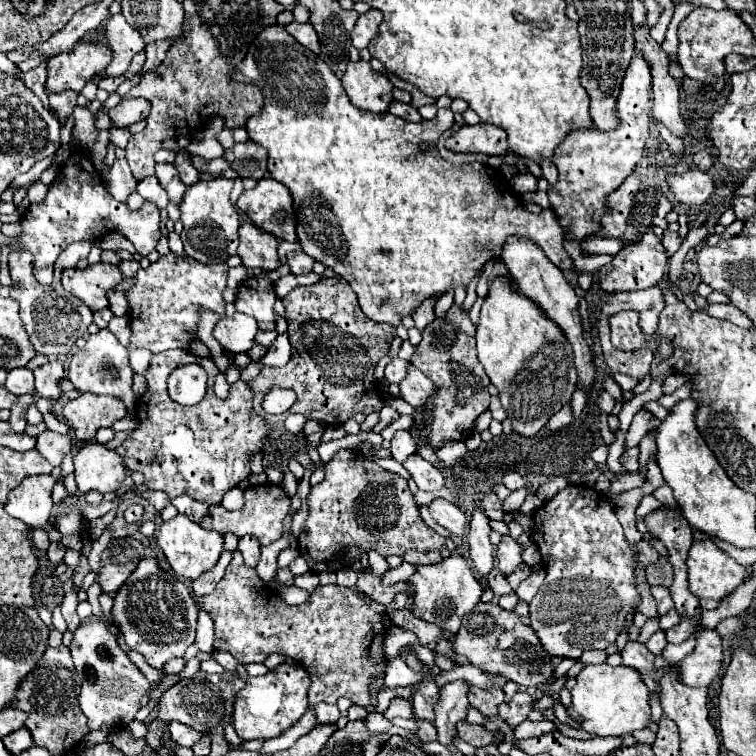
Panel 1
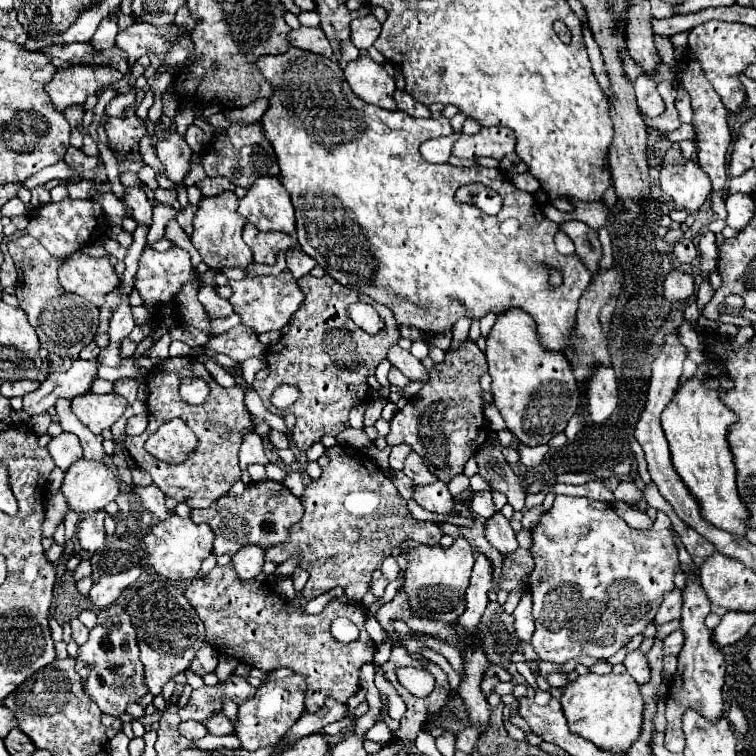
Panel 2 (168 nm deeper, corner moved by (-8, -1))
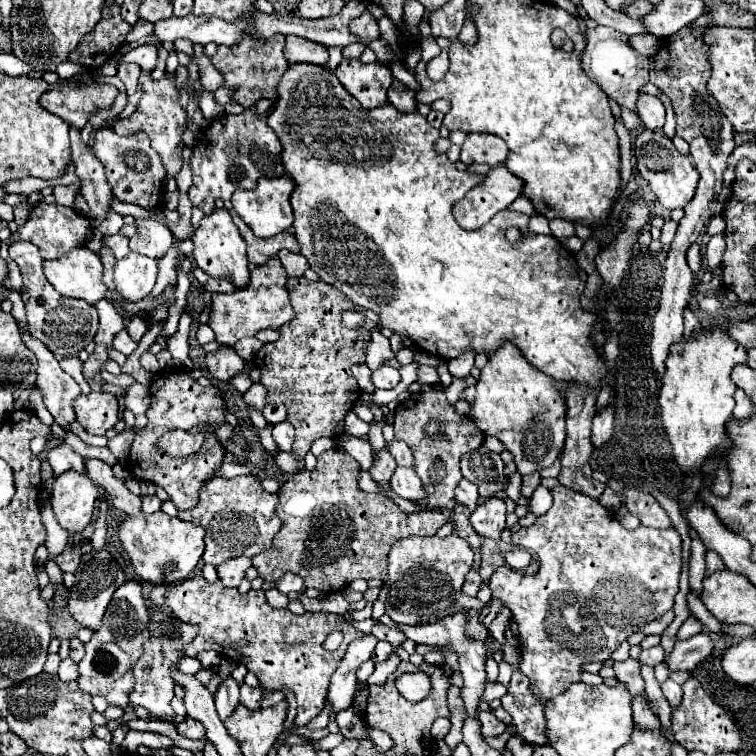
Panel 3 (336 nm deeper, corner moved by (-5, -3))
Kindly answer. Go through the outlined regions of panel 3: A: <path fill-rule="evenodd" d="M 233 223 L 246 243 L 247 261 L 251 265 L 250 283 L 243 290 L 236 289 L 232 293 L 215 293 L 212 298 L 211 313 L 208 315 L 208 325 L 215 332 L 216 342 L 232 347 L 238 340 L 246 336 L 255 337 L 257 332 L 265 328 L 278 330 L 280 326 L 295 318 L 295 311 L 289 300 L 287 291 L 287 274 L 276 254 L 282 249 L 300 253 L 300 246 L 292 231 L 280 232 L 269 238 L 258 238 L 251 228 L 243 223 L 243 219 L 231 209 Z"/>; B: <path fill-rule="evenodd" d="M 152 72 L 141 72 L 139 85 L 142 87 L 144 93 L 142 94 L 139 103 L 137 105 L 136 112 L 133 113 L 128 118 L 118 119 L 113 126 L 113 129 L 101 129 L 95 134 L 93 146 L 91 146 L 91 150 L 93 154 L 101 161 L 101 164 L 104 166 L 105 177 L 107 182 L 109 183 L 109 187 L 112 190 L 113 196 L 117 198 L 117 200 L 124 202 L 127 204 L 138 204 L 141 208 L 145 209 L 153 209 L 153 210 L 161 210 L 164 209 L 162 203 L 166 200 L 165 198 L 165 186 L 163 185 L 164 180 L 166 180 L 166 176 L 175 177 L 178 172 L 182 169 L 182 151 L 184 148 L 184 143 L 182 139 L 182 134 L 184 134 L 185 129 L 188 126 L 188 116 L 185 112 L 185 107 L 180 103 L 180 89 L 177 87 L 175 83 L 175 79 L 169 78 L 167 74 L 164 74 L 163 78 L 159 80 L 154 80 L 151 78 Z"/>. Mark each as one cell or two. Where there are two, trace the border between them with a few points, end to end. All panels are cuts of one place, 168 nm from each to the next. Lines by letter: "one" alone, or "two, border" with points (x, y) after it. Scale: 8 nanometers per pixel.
A: two, border (275, 256), (273, 255), (260, 265), (251, 266)
B: two, border (111, 129), (118, 135), (142, 131), (160, 155), (167, 175)

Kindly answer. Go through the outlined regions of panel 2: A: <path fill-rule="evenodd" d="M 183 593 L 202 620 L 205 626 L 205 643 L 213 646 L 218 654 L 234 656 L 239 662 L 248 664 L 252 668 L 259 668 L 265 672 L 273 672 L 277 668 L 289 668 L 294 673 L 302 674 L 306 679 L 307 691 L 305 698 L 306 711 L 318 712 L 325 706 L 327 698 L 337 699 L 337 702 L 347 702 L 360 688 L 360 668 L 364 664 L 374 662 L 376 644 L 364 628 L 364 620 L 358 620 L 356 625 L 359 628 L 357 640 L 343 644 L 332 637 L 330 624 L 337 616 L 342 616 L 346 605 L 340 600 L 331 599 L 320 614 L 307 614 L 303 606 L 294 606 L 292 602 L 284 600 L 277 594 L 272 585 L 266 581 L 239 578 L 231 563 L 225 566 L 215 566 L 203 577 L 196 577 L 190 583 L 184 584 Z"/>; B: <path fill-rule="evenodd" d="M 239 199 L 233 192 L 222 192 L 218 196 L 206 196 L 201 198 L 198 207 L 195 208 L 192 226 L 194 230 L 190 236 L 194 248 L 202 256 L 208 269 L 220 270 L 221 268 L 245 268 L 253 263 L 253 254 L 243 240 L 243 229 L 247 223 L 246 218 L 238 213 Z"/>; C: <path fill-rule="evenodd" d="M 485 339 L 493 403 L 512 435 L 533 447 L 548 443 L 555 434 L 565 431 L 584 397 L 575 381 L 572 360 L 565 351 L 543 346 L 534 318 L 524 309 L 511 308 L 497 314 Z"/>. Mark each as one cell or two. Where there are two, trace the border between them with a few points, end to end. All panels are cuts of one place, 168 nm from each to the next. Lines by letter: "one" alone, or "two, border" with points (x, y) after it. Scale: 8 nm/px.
A: one
B: one
C: one

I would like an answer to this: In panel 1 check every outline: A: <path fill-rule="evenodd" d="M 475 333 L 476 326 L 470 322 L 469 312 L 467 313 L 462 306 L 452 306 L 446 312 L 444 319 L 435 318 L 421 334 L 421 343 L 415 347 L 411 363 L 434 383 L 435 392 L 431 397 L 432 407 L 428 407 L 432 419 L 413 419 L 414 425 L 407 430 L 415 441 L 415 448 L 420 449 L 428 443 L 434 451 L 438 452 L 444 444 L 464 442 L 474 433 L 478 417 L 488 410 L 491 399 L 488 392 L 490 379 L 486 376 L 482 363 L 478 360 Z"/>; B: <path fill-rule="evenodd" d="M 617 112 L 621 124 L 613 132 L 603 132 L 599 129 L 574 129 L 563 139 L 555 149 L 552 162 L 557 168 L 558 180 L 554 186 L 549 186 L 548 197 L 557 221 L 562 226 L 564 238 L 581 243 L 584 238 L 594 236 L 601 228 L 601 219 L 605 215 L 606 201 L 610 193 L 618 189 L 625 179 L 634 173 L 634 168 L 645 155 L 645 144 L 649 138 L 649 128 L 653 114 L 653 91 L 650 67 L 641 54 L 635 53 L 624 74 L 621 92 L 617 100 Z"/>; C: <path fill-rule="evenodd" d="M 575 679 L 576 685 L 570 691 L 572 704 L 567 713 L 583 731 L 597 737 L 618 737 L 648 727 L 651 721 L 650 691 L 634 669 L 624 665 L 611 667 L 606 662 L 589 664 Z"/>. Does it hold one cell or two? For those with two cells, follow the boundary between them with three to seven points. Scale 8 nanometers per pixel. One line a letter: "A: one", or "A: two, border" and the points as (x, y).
A: one
B: one
C: one

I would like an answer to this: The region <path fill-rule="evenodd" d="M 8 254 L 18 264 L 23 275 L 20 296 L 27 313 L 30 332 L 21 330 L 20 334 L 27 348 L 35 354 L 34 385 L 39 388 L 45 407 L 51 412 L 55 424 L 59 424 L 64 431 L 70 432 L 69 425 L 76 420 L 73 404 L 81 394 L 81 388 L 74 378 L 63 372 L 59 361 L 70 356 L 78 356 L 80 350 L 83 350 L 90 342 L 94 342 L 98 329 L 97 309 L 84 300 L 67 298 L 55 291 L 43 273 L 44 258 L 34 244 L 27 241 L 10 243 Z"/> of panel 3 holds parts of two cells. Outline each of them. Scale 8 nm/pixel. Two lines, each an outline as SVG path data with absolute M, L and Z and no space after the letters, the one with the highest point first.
M27 241L10 243L8 254L18 264L23 275L20 296L27 313L31 335L47 345L58 361L70 356L78 356L80 350L83 350L90 342L94 342L98 329L97 309L84 300L67 298L55 291L43 273L44 258L34 244Z
M20 331L21 338L27 348L35 354L36 379L47 410L51 412L55 424L64 431L70 432L69 425L76 420L74 401L81 394L81 388L74 378L63 372L59 361L50 352L50 348L36 339L30 332Z

